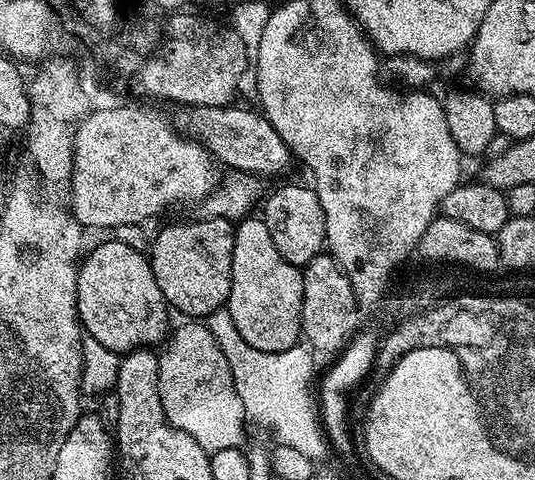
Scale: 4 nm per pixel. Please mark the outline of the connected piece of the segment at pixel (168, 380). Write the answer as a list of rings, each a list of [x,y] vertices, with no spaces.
[[[189,319],[172,330],[159,356],[159,395],[165,417],[179,431],[187,431],[206,453],[238,447],[245,437],[245,408],[235,391],[233,372],[227,355],[210,331],[208,324]]]

